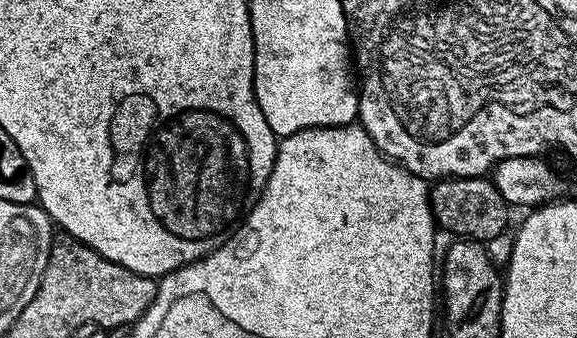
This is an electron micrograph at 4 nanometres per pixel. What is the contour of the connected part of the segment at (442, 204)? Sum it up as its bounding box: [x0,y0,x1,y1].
[430,178,509,241]

